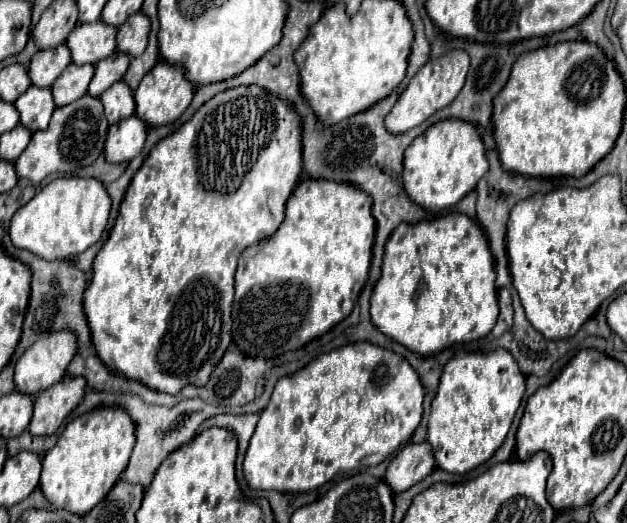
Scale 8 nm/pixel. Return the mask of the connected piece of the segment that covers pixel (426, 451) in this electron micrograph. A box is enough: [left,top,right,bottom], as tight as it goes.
[385,442,435,494]

